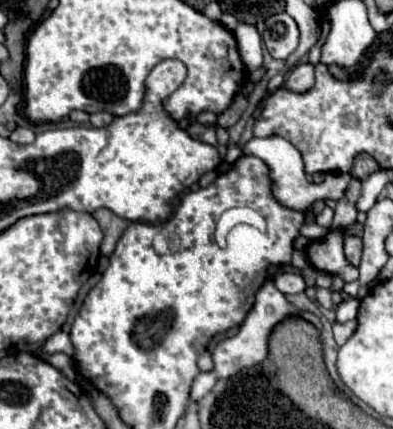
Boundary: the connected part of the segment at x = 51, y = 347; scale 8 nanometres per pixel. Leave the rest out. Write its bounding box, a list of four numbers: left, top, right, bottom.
[41,331,75,357]

